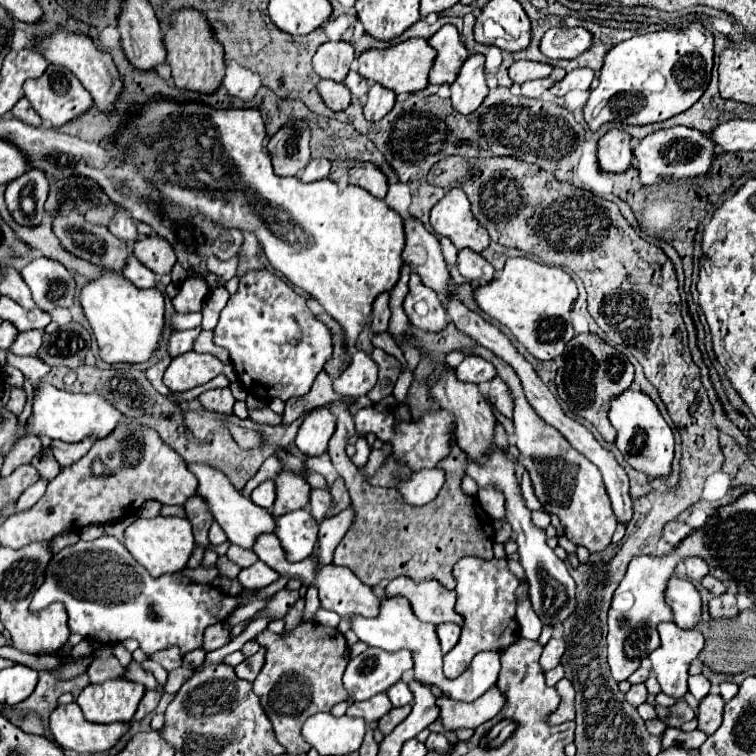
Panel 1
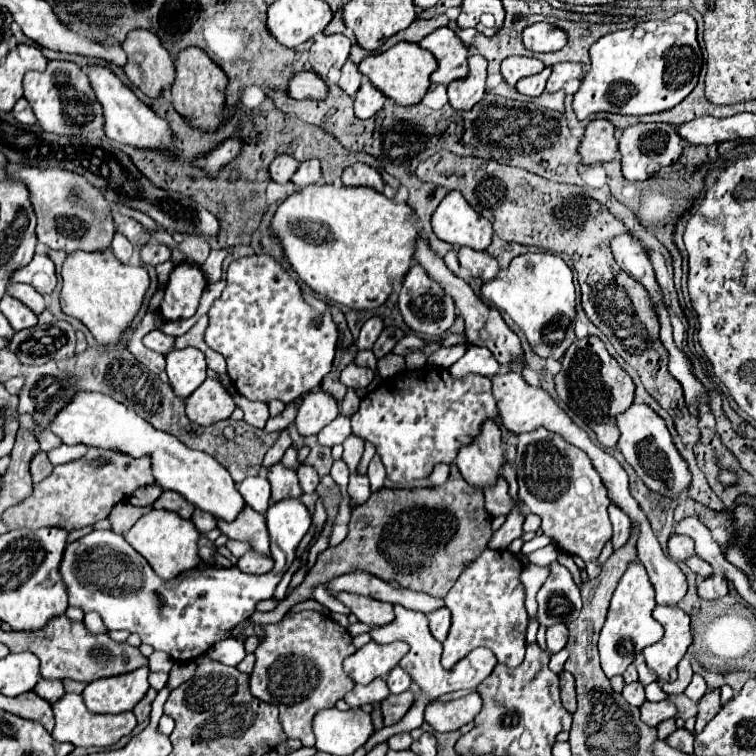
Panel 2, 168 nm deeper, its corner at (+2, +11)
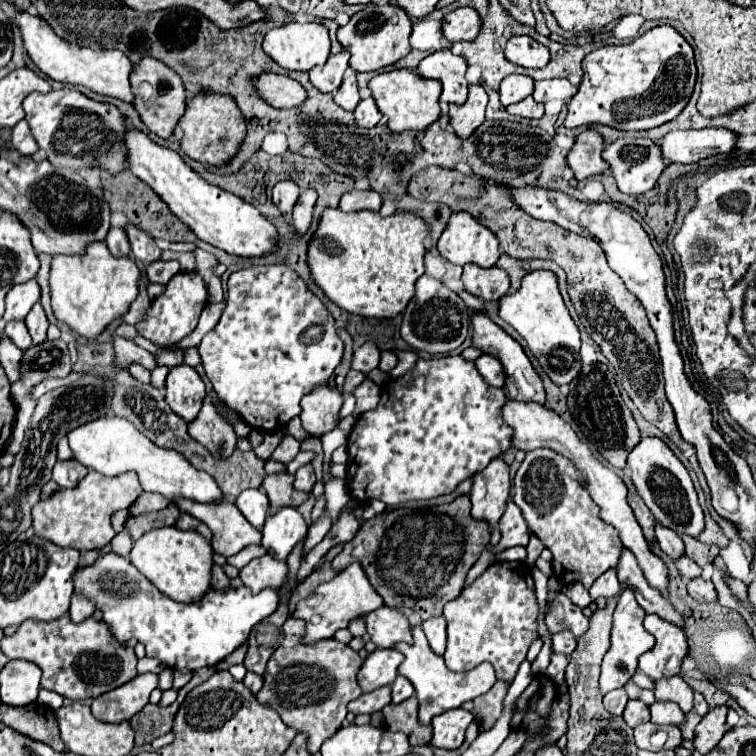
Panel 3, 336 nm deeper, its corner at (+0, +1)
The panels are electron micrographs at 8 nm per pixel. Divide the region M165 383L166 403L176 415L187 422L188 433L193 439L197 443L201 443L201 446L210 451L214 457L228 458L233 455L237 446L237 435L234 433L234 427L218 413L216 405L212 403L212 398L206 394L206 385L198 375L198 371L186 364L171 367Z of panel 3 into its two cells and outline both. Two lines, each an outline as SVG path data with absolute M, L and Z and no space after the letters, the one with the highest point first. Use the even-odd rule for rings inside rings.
M186 364L171 367L165 383L165 399L170 409L184 422L196 420L207 395L198 371Z
M206 395L196 420L187 422L188 433L212 456L228 458L237 446L234 427L218 413L210 395Z

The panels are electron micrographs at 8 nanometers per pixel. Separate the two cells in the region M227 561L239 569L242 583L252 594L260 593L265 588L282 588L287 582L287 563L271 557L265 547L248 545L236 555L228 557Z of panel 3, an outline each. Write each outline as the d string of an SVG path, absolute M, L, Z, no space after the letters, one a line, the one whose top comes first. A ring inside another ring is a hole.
M248 545L248 547L244 547L244 549L240 550L239 553L236 553L236 555L231 555L231 557L228 557L227 563L233 567L242 569L245 565L248 565L252 559L260 558L266 554L267 551L265 551L265 547Z
M269 554L252 559L248 565L239 569L242 583L252 594L260 593L265 588L282 588L287 582L287 573L287 563Z

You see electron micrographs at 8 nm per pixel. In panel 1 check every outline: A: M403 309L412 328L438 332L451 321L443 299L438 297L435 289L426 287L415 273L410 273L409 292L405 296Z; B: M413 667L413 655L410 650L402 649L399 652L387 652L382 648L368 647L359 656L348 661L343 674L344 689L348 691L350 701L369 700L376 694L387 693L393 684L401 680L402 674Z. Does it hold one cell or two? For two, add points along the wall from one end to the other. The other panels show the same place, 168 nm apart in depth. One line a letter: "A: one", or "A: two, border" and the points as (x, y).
A: one
B: one

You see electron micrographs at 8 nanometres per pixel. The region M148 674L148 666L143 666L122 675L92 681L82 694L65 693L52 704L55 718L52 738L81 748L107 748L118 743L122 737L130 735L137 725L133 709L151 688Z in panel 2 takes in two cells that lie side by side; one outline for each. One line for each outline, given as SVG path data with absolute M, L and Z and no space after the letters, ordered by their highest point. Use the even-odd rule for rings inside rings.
M148 666L92 681L82 691L84 704L91 713L118 714L133 711L148 689Z
M65 693L61 699L52 704L52 710L55 718L52 738L72 743L75 747L110 747L118 743L122 737L130 735L137 725L133 711L118 714L91 713L84 704L82 694L78 693Z

